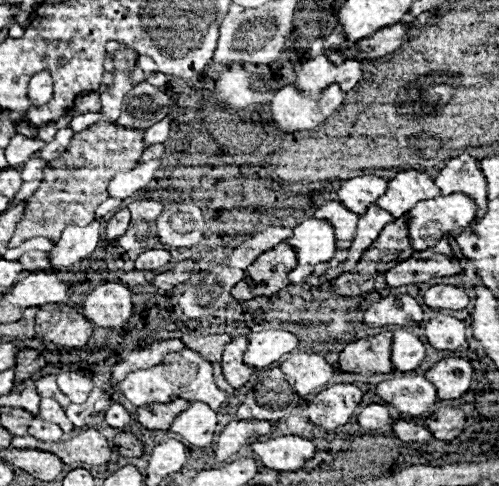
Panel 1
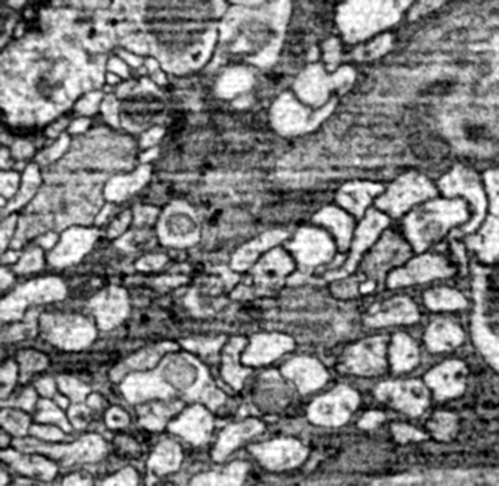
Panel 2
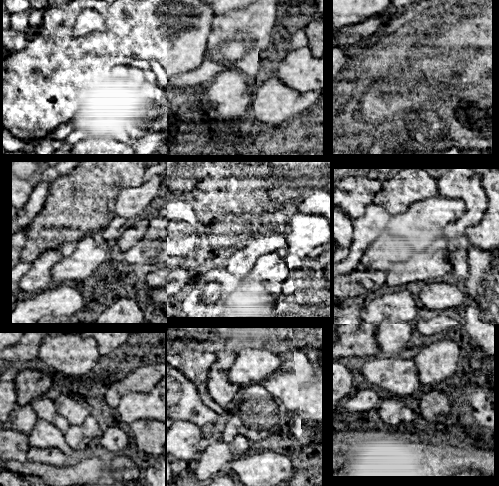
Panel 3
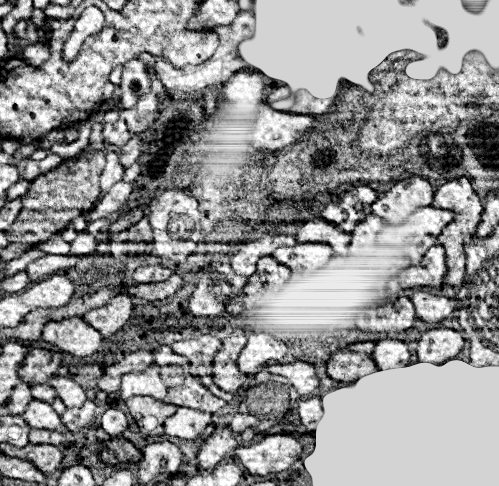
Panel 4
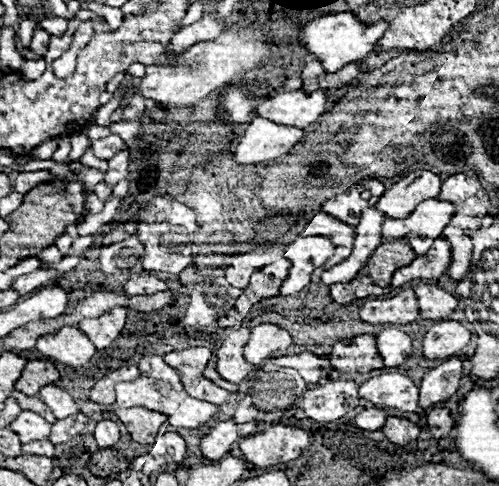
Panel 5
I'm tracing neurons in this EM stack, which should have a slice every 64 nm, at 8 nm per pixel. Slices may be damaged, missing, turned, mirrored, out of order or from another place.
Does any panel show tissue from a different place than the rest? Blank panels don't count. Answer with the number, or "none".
none

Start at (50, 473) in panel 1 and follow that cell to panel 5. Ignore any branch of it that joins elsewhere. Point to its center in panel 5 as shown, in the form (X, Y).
(5, 479)

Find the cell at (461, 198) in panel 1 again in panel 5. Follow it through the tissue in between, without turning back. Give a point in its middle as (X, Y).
(425, 225)

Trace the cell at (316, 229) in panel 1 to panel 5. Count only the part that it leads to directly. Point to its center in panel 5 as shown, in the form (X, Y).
(307, 254)

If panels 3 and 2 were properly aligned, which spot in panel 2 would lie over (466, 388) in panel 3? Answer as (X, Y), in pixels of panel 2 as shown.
(472, 410)

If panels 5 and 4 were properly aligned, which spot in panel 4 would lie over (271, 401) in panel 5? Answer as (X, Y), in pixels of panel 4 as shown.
(264, 411)

